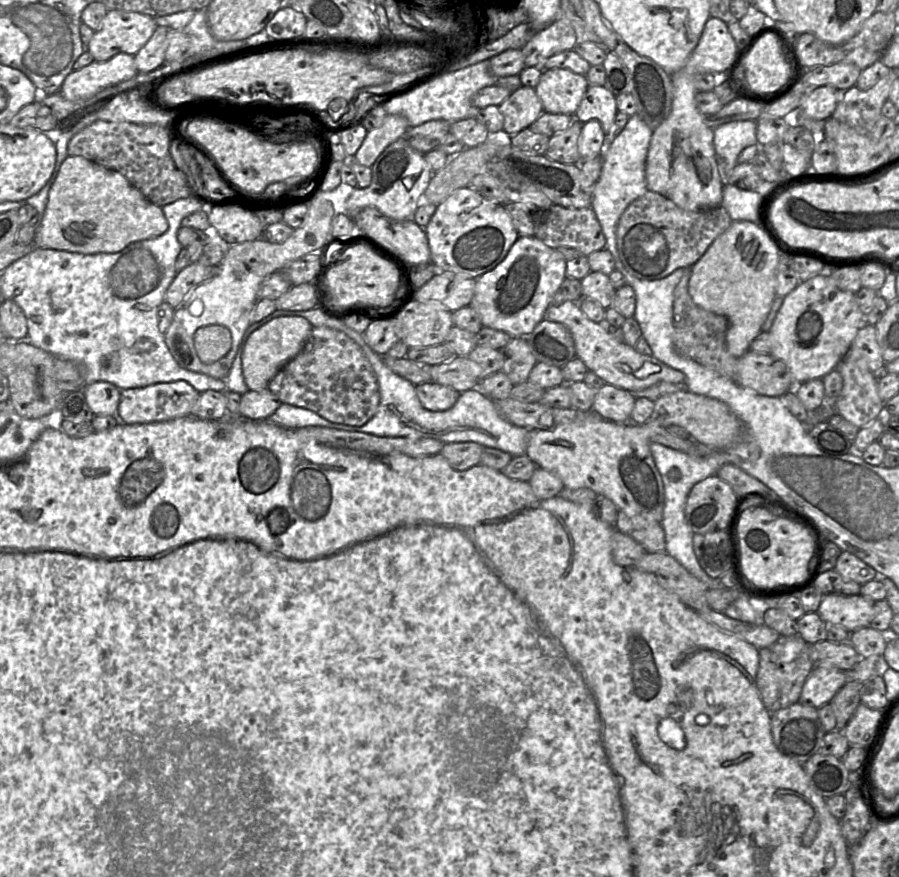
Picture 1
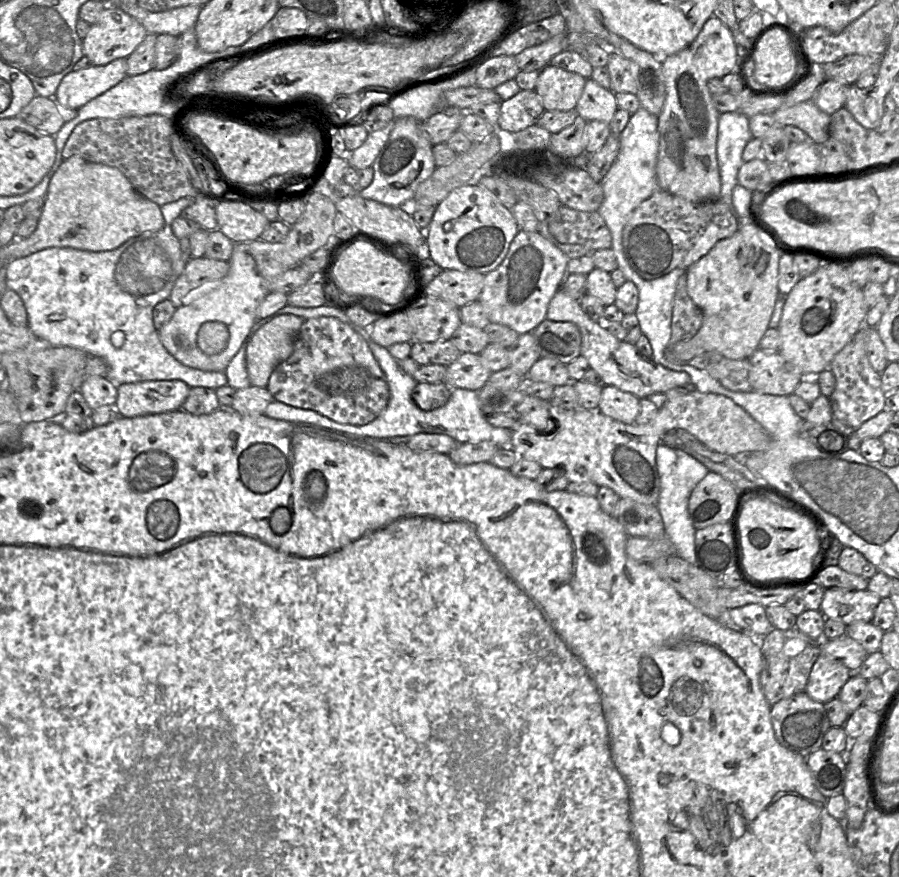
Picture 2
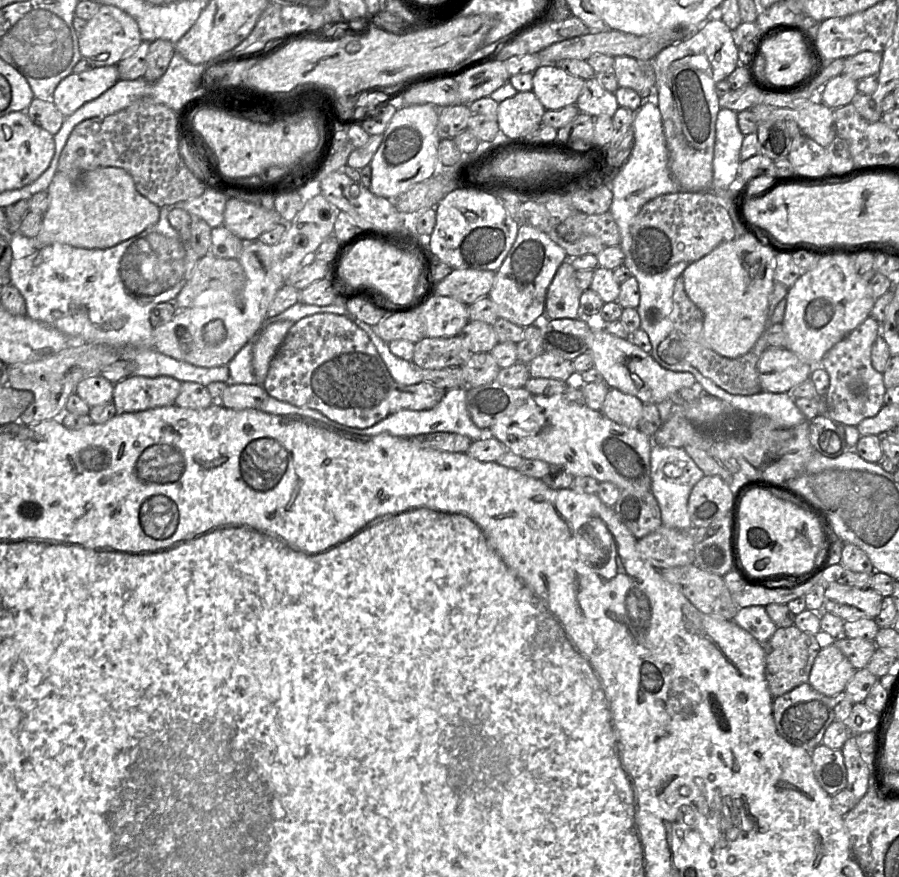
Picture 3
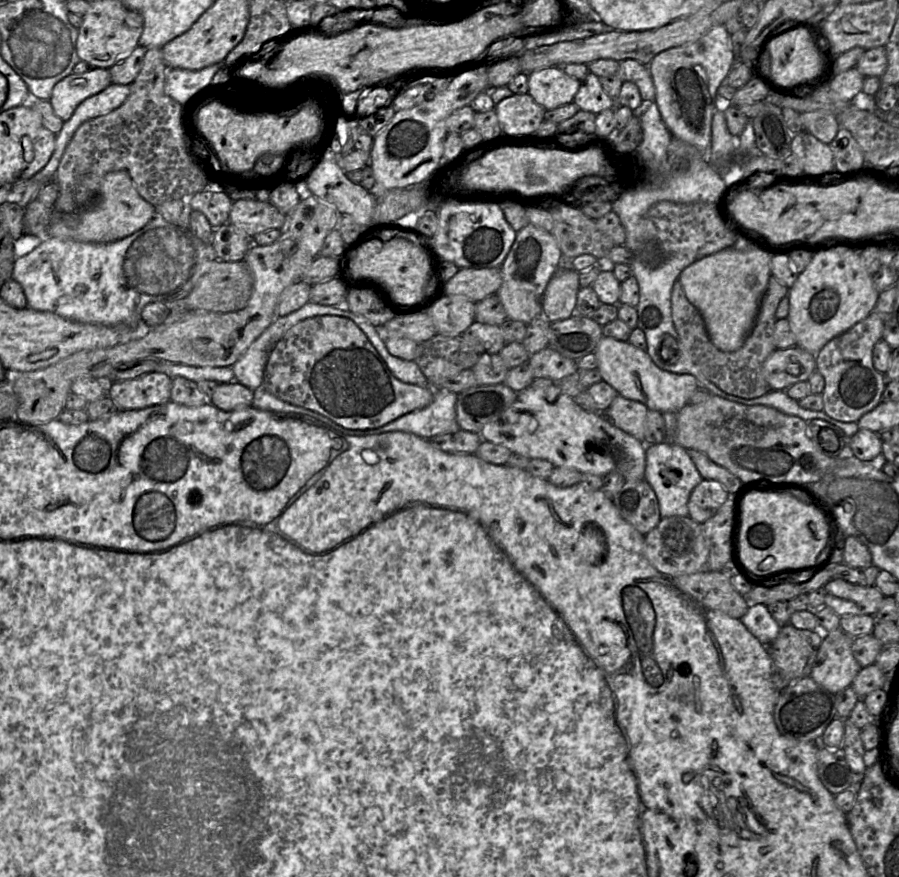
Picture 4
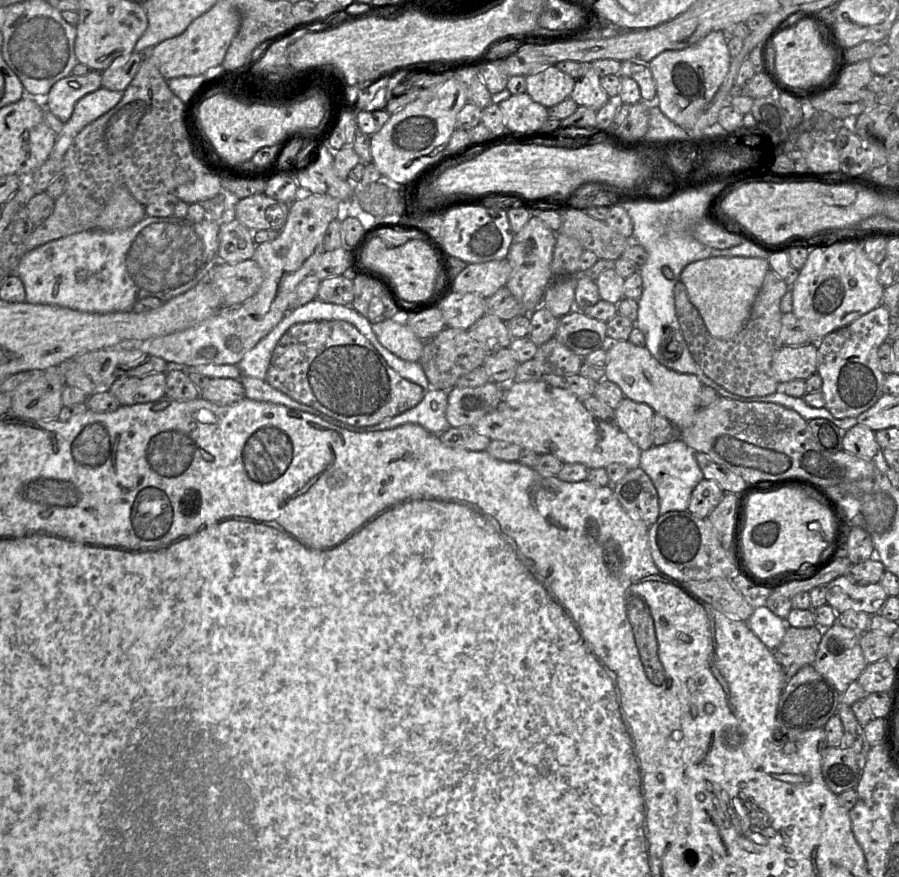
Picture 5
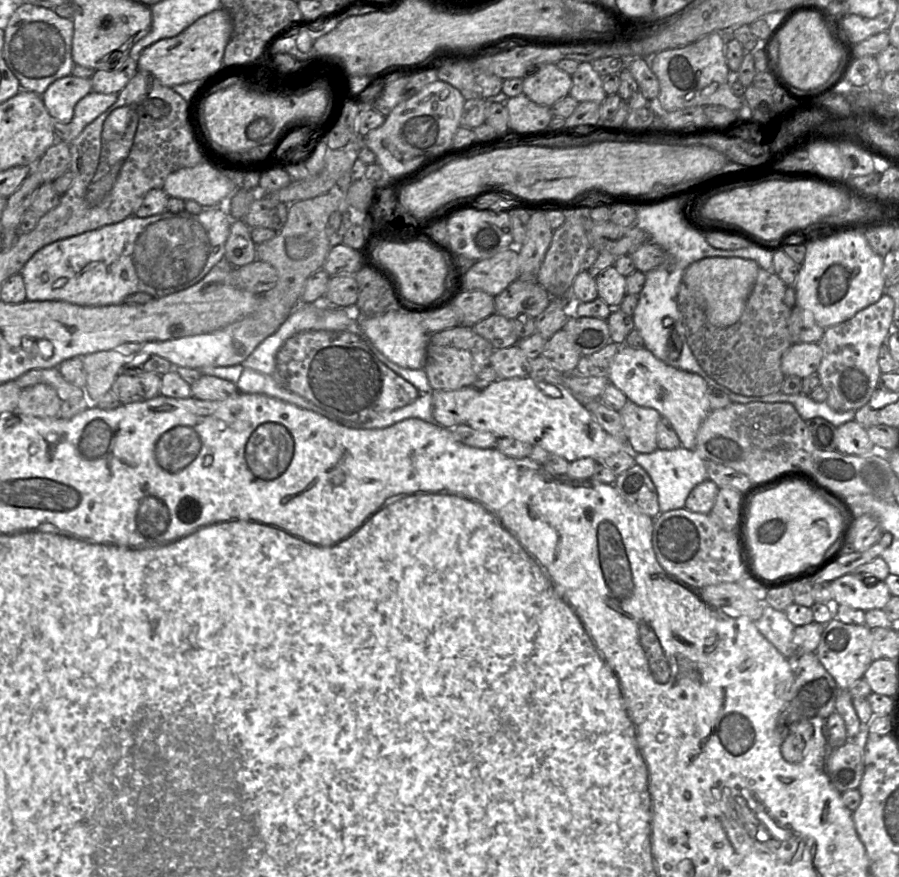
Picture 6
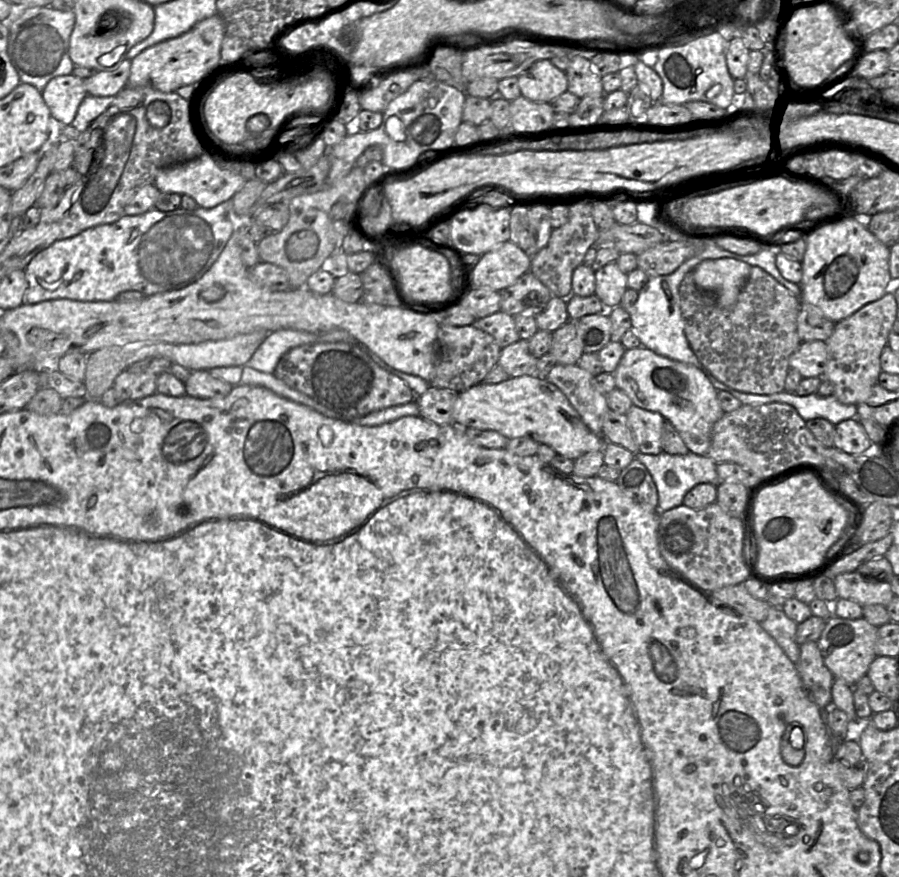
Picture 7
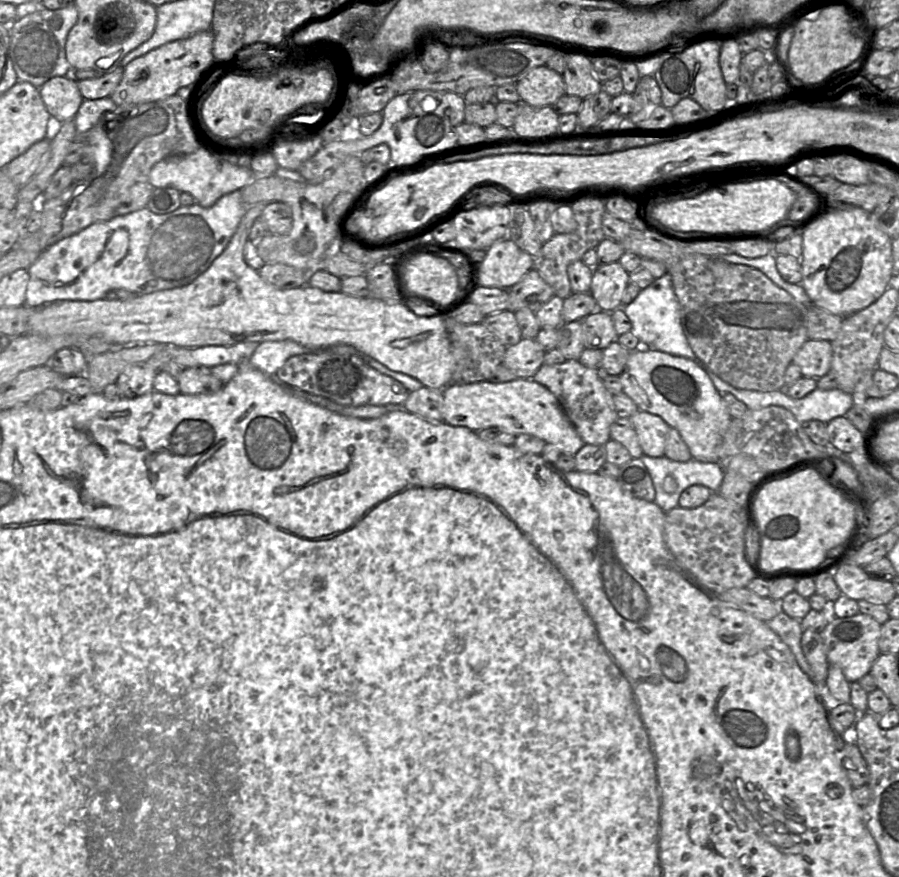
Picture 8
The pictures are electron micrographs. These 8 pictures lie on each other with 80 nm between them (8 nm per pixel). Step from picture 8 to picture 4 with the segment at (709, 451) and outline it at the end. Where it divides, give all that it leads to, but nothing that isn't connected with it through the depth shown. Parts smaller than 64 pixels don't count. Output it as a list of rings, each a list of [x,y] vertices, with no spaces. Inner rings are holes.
[[[603,336],[594,351],[602,380],[611,385],[619,395],[646,405],[660,413],[678,413],[688,404],[689,398],[700,386],[691,374],[676,374],[660,369],[645,350],[628,341]]]

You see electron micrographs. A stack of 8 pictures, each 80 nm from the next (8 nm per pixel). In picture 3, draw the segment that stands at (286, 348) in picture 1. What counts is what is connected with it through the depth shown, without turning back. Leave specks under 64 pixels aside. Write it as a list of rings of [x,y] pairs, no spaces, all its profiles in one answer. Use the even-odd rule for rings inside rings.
[[[288,320],[270,324],[254,345],[252,366],[257,384],[262,385],[265,381],[271,361],[293,324]]]

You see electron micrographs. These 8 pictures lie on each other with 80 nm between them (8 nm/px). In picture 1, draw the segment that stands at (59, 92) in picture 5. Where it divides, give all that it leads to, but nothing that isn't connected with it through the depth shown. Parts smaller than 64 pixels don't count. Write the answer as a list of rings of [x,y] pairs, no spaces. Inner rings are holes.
[[[119,53],[107,61],[93,61],[80,70],[73,70],[59,92],[69,101],[88,99],[107,87],[133,78],[137,73],[134,56]]]

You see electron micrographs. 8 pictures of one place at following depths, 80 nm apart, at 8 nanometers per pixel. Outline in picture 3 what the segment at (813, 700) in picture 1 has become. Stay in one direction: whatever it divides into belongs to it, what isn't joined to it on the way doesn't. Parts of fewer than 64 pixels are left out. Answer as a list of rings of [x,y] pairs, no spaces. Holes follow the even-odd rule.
[[[823,640],[808,683],[819,693],[833,697],[845,690],[855,671],[848,658],[834,645],[834,640]]]

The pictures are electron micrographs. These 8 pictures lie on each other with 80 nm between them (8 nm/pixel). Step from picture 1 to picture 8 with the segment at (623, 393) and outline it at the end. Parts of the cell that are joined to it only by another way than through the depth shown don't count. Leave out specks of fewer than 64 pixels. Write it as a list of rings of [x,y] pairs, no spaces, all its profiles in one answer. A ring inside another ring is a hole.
[[[639,410],[630,417],[643,453],[649,457],[665,456],[670,426],[658,415]]]

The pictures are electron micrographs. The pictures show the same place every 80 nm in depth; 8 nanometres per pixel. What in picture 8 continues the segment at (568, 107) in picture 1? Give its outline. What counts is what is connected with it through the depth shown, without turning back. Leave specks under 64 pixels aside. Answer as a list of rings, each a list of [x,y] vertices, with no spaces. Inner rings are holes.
[[[546,65],[530,70],[516,83],[520,100],[534,107],[552,106],[566,94],[562,74]]]

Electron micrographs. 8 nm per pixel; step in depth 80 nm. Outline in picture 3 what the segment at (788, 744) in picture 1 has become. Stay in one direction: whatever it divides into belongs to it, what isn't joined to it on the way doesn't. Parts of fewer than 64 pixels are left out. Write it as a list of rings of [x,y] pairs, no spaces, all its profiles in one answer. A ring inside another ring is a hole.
[[[808,682],[803,683],[773,699],[773,718],[776,730],[782,738],[794,746],[812,751],[822,743],[826,729],[835,721],[832,697],[814,690]]]

